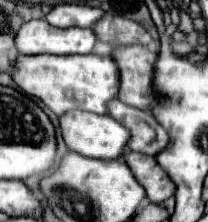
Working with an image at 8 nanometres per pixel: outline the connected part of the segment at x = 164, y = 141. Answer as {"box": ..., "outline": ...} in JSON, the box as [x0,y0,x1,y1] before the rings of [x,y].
{"box":[108,101,168,155],"outline":[[[112,101],[108,103],[108,113],[132,129],[132,139],[130,139],[130,149],[132,151],[142,151],[146,155],[158,155],[162,153],[168,143],[168,131],[152,117],[150,111],[142,111],[130,105],[124,105],[122,101]]]}

